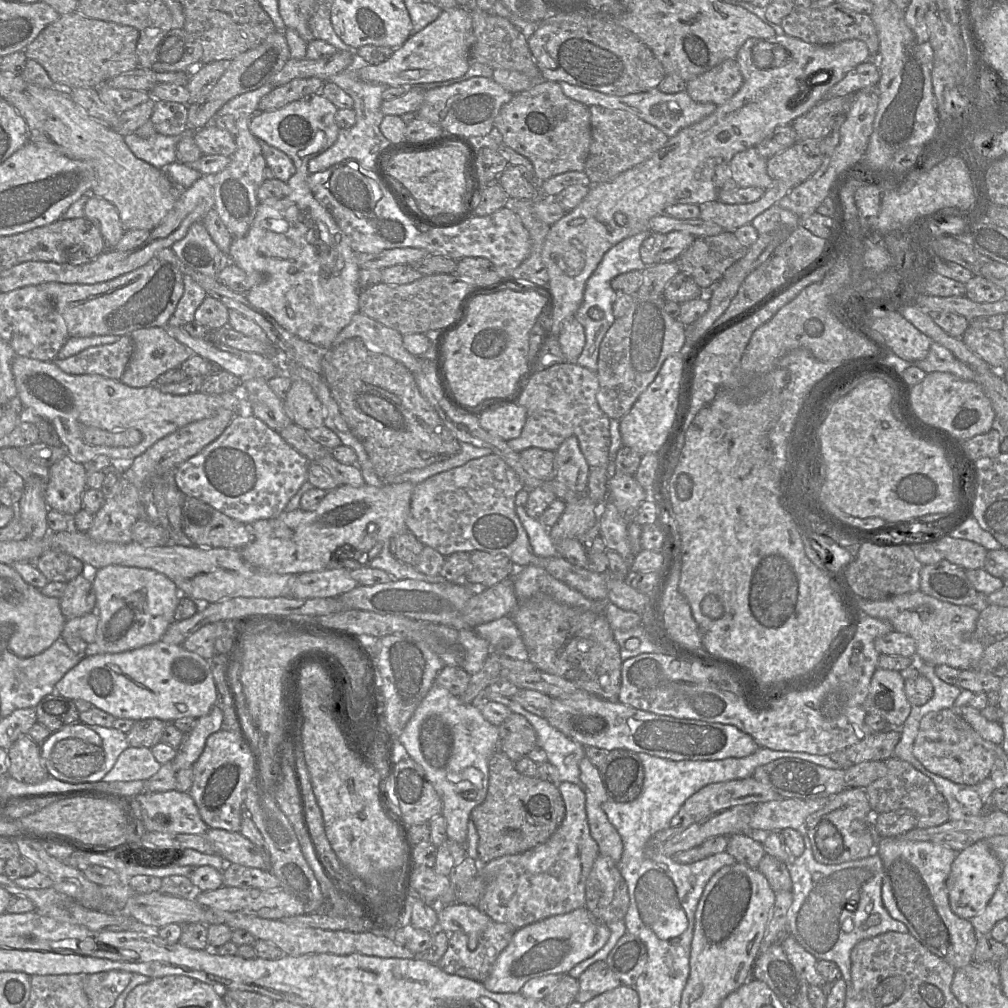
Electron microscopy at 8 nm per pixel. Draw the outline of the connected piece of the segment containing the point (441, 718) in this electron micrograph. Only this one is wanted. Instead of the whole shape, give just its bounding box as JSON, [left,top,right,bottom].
[398,683,498,846]

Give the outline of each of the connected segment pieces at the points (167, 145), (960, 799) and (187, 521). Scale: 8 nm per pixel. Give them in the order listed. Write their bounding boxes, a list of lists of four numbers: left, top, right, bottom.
[[123,131,195,169],[923,770,995,821],[181,496,255,550]]

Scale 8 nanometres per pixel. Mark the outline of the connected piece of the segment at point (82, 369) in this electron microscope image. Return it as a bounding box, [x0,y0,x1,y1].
[53,335,134,380]

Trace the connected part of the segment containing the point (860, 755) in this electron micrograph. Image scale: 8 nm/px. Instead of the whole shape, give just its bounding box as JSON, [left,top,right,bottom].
[844,730,900,764]

